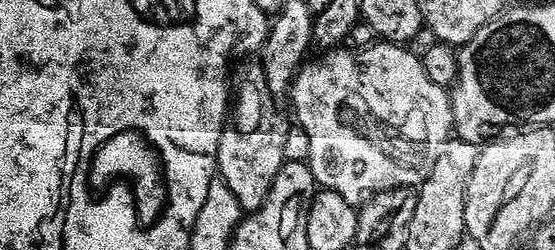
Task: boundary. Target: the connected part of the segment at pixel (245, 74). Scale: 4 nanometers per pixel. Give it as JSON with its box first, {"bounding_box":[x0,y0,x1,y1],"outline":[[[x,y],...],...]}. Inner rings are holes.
{"bounding_box":[216,58,291,214],"outline":[[[253,58],[246,60],[249,61],[231,72],[231,111],[219,136],[216,175],[239,198],[242,213],[248,214],[263,206],[275,174],[285,163],[283,141],[291,124],[277,109],[278,101],[267,84],[261,63]]]}

